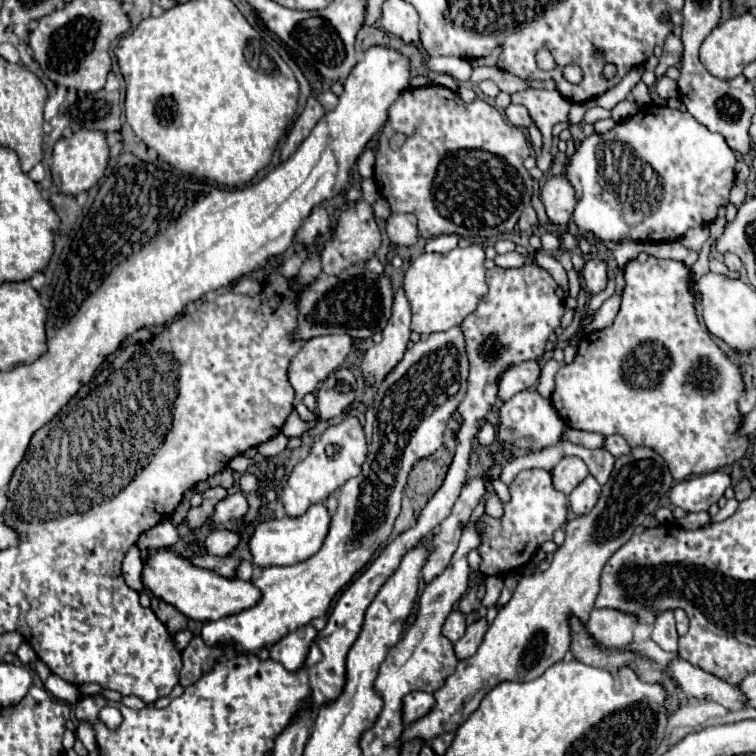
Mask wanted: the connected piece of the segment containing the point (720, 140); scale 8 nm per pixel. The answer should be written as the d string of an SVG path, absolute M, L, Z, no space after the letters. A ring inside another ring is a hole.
M648 104L632 118L618 122L610 132L592 134L580 142L574 154L568 156L564 176L576 192L576 208L572 220L580 232L592 232L600 240L638 240L638 242L668 242L684 236L688 228L706 226L716 218L720 206L728 204L728 194L734 184L736 154L730 150L722 134L710 132L690 112L672 110L666 106ZM636 202L648 202L650 212L638 224L626 222L626 208Z

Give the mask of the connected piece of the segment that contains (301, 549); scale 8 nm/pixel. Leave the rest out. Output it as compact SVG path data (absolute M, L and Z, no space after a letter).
M314 504L308 508L306 514L300 518L282 518L282 520L268 520L260 522L250 538L250 552L254 558L254 564L260 568L266 566L290 566L296 562L302 562L310 558L318 548L322 546L330 526L330 512L324 504Z

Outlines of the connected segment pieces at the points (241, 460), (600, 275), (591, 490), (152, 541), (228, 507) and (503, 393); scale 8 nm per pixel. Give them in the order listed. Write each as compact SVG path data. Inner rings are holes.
M240 454L230 460L228 466L234 472L245 473L249 465L262 462L262 460L264 460L264 456L261 454L256 454L253 458L246 458L243 454Z
M592 258L586 262L584 270L582 270L582 278L584 278L584 284L586 284L586 290L590 294L598 294L600 290L604 290L606 282L608 282L608 268L602 260L598 258Z
M586 476L586 480L582 480L574 492L570 494L570 506L574 510L576 516L582 516L586 512L590 512L594 508L594 504L598 502L600 496L600 484L596 482L594 476Z
M166 518L162 522L158 522L156 526L152 526L150 530L142 532L136 546L140 550L162 550L162 548L170 548L178 542L178 532L174 528L174 524Z
M236 492L236 494L226 496L214 506L214 514L210 520L214 524L228 524L228 522L240 520L246 512L248 512L248 502L240 492Z
M528 360L528 362L520 362L516 366L512 366L500 380L500 400L510 400L514 394L532 388L538 378L540 378L540 364L536 360Z

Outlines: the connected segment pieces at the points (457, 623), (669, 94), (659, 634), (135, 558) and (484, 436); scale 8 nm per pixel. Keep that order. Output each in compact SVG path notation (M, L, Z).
M456 608L450 612L450 616L446 618L446 624L442 628L442 634L446 638L450 638L452 642L456 642L458 638L462 638L466 632L466 616Z
M662 76L658 82L656 82L656 92L662 96L662 98L678 98L678 86L674 80L670 80L668 76Z
M662 612L656 622L654 622L654 630L652 630L652 640L666 652L678 652L678 632L676 632L676 622L674 622L674 614Z
M130 546L126 552L126 558L122 562L122 576L126 580L126 584L136 590L142 592L144 585L140 580L140 572L142 572L142 558L140 558L140 550L136 546Z
M484 422L484 426L480 428L480 432L478 432L476 440L478 440L482 446L490 446L490 444L496 440L496 430L492 428L492 424Z

